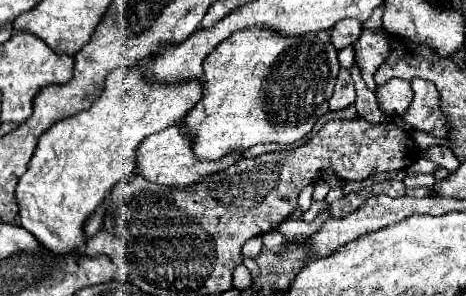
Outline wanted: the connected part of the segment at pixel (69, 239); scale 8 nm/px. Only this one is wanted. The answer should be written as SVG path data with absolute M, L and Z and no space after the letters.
M162 43L158 51L132 67L110 71L100 99L96 99L90 109L54 123L40 137L36 153L28 163L28 171L18 181L16 199L20 205L20 225L24 225L46 249L54 253L78 251L86 241L82 229L84 221L104 201L108 191L136 169L140 143L148 135L182 121L188 115L188 109L202 97L202 77L178 83L158 83L144 75L148 63L168 47L168 43Z

